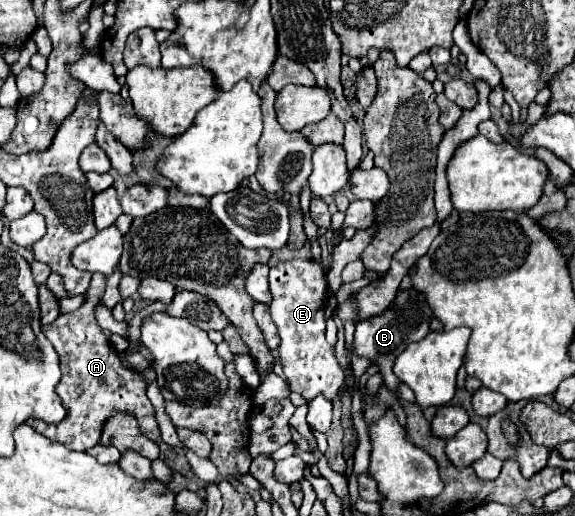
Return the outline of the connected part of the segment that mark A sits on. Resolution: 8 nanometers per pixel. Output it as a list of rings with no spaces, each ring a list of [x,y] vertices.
[[[94,273],[90,289],[86,293],[84,307],[79,307],[72,313],[60,315],[54,323],[44,325],[42,331],[54,345],[54,349],[60,355],[60,369],[62,379],[58,383],[58,395],[62,397],[62,405],[66,409],[66,417],[58,425],[46,425],[44,421],[30,419],[28,425],[32,425],[36,431],[40,431],[44,437],[58,441],[66,445],[72,451],[86,451],[100,441],[100,433],[104,427],[104,421],[112,417],[116,411],[128,411],[136,415],[138,425],[146,437],[160,443],[160,429],[156,425],[154,407],[150,399],[146,397],[146,383],[140,379],[140,375],[124,369],[120,365],[120,359],[116,357],[112,345],[108,343],[106,335],[102,333],[98,321],[96,321],[96,305],[100,297],[104,295],[106,277]]]

